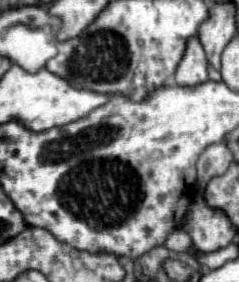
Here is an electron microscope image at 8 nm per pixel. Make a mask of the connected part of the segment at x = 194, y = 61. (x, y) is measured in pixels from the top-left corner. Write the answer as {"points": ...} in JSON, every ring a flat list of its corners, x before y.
{"points":[[197,37,189,39,187,51,175,71,175,83,181,87,197,87,197,83,209,81,205,51]]}

